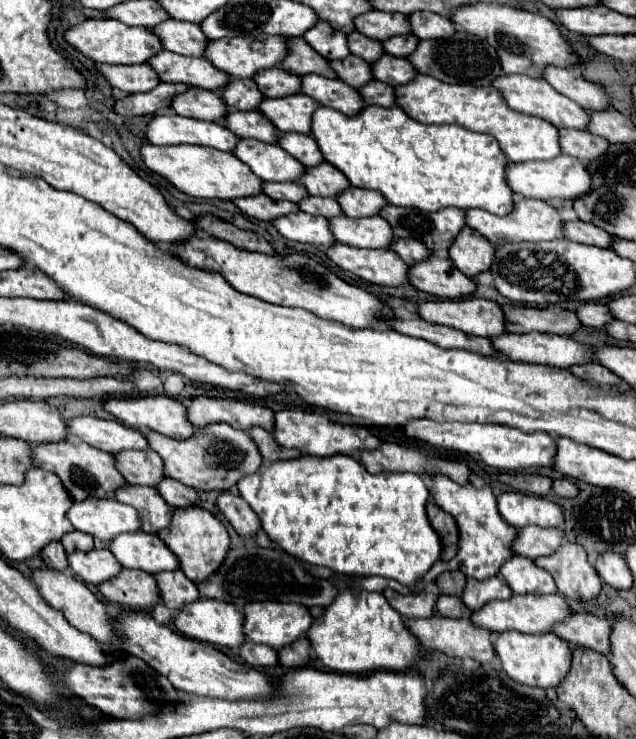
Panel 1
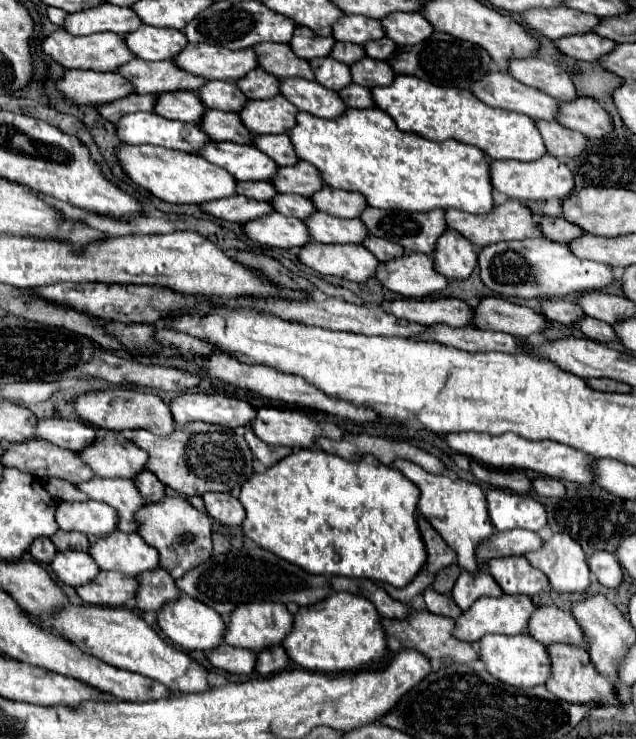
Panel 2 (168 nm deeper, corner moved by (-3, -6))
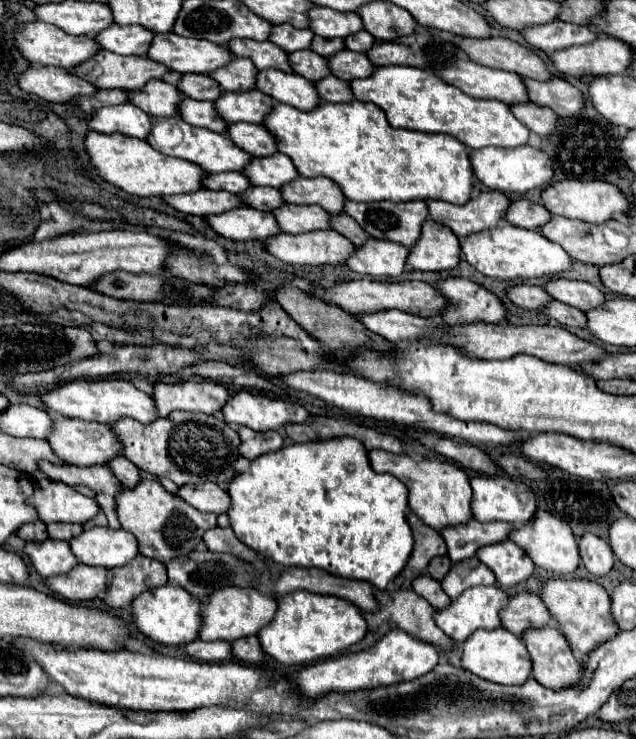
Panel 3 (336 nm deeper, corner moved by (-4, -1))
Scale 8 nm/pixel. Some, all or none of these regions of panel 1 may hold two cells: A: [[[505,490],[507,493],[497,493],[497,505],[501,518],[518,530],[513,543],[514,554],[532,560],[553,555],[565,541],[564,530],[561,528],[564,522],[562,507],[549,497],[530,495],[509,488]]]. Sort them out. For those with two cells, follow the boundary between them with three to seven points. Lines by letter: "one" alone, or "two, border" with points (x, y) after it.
A: two, border (560, 527), (544, 527), (529, 524), (517, 529)

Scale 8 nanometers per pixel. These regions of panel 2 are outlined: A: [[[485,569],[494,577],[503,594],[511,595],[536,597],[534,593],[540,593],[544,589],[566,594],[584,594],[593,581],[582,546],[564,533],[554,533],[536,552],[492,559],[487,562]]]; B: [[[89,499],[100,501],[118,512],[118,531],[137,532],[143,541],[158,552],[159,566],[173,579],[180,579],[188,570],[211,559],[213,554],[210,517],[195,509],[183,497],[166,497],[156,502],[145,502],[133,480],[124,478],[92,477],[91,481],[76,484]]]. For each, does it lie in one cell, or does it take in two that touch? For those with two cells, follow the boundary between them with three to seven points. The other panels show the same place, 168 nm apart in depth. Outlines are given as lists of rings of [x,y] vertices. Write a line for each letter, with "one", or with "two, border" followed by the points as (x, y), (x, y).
A: two, border (523, 555), (530, 564), (545, 575), (550, 588)
B: two, border (145, 502), (134, 514), (137, 531)

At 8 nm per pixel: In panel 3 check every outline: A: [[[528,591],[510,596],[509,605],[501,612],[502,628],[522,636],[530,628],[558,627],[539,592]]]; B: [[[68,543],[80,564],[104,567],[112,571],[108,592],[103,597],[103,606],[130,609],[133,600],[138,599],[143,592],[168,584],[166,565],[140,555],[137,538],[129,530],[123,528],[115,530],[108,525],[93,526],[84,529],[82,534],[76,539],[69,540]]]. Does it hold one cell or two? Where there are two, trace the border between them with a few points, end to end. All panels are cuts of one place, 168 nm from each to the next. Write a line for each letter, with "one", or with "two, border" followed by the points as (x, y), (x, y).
A: one
B: two, border (139, 555), (131, 562), (110, 569)

